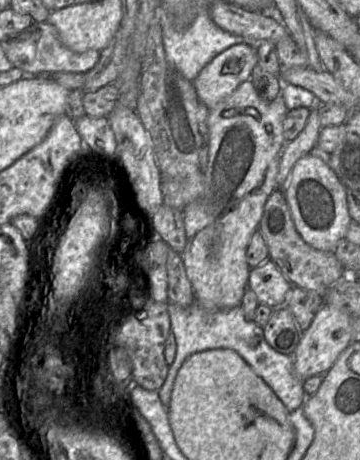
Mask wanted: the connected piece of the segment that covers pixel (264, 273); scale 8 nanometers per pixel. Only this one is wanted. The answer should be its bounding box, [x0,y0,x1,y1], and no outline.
[248,259,292,308]

